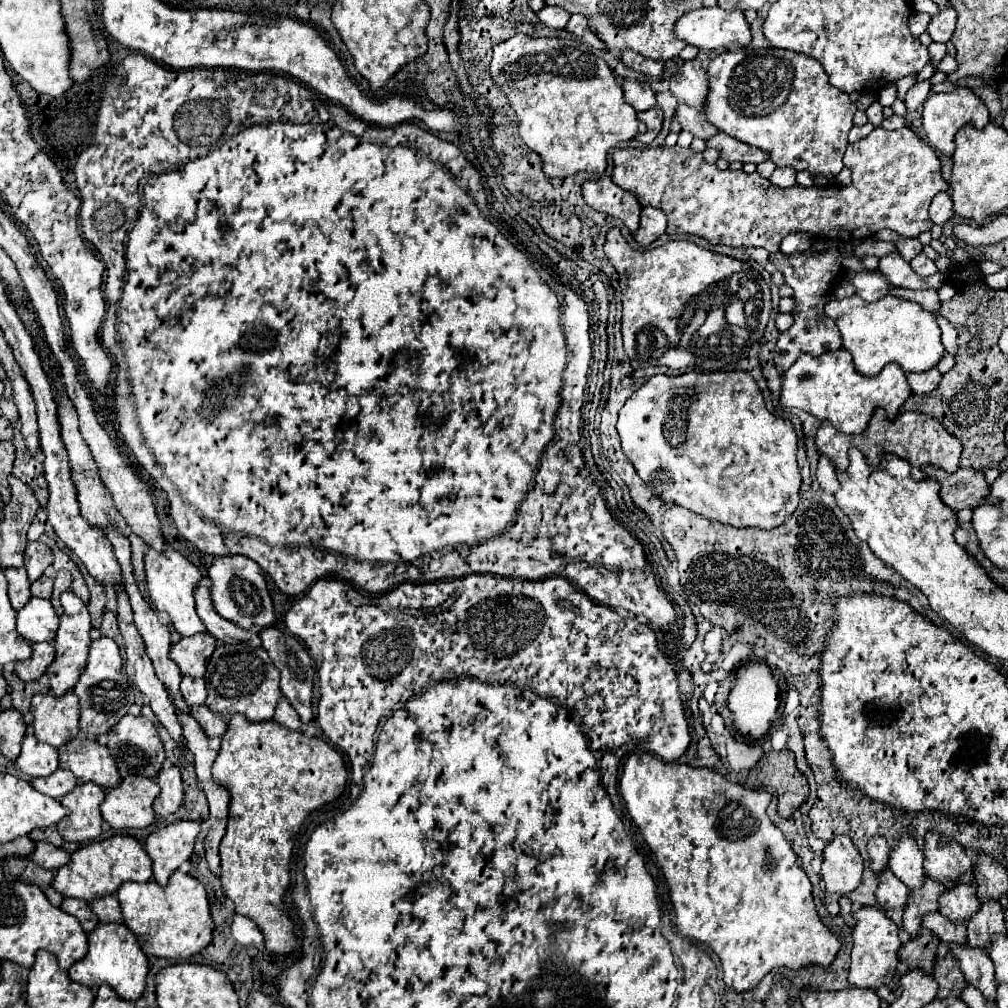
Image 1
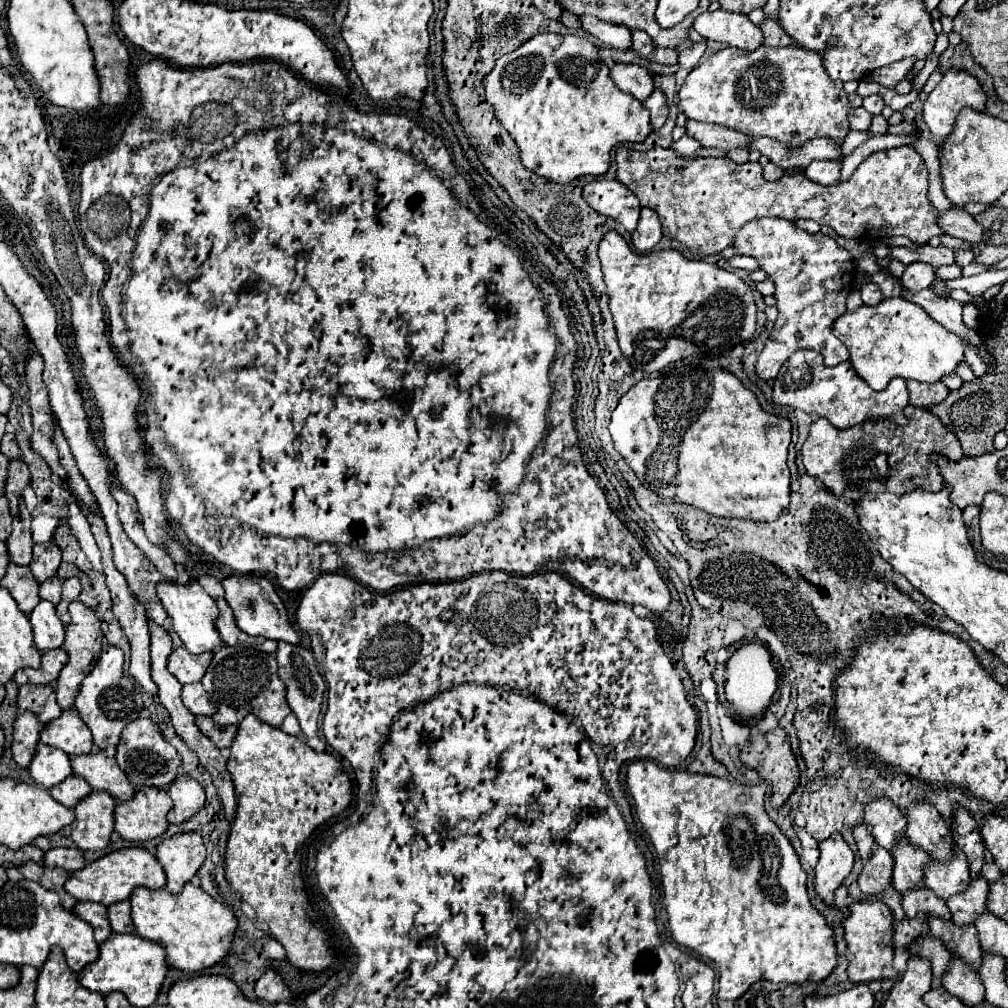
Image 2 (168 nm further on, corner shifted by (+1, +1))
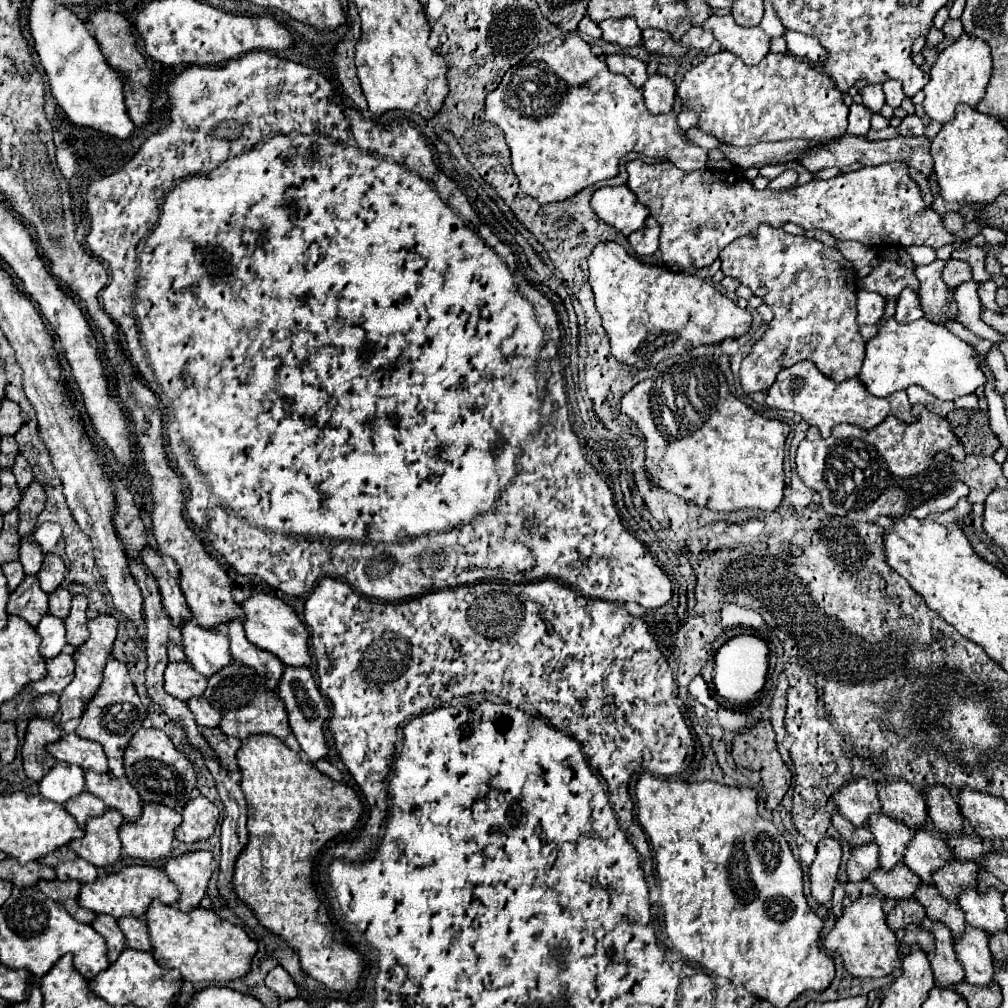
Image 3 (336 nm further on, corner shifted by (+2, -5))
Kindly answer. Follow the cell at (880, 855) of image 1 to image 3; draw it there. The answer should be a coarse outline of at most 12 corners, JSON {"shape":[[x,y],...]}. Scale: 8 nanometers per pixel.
{"shape":[[832,812],[832,826],[850,846],[872,840],[868,828],[856,828],[838,812]]}

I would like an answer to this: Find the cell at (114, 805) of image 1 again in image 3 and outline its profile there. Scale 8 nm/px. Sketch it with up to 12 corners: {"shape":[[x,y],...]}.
{"shape":[[144,804],[120,826],[124,852],[144,862],[172,852],[182,816]]}

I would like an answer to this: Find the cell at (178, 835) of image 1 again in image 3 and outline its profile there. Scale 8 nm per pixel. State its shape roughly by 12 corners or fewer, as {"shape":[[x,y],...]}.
{"shape":[[192,852],[166,864],[182,890],[178,908],[200,906],[212,876],[212,854]]}

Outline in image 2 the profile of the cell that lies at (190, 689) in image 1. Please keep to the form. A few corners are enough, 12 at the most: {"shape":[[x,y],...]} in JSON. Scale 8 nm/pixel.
{"shape":[[185,684],[183,704],[193,714],[213,714],[213,706],[201,686]]}

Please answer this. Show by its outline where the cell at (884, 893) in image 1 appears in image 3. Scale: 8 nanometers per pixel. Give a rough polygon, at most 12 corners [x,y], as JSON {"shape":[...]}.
{"shape":[[878,844],[852,848],[846,872],[866,880],[878,866]]}

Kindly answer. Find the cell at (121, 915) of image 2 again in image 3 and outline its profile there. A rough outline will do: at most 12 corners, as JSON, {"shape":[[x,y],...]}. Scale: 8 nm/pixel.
{"shape":[[124,918],[118,926],[126,936],[128,948],[150,952],[152,940],[148,924]]}

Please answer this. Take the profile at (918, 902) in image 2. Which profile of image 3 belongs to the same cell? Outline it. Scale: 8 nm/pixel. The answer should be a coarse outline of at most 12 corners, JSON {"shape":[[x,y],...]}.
{"shape":[[906,866],[876,868],[868,882],[892,900],[914,896],[920,878]]}

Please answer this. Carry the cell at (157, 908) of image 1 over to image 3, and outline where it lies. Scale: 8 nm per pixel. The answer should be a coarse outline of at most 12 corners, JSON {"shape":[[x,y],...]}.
{"shape":[[154,900],[154,958],[190,982],[250,970],[256,942],[218,914]]}

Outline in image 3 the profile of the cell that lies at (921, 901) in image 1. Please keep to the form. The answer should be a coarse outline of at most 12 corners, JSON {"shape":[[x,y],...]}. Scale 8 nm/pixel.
{"shape":[[878,812],[868,830],[880,846],[880,868],[902,862],[912,830]]}

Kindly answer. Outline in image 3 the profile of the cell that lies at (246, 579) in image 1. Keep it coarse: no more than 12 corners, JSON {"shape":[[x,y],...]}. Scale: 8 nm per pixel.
{"shape":[[280,598],[242,604],[246,636],[286,666],[310,666],[308,630]]}

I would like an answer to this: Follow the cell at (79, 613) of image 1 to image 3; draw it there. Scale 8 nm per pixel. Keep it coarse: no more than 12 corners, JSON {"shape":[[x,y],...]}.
{"shape":[[100,614],[74,652],[76,676],[60,696],[62,720],[80,718],[102,684],[118,620]]}

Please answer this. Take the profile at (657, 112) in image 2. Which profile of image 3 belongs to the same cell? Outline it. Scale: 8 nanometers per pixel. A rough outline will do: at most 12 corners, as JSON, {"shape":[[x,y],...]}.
{"shape":[[648,74],[644,100],[650,112],[666,114],[676,98],[668,76]]}

